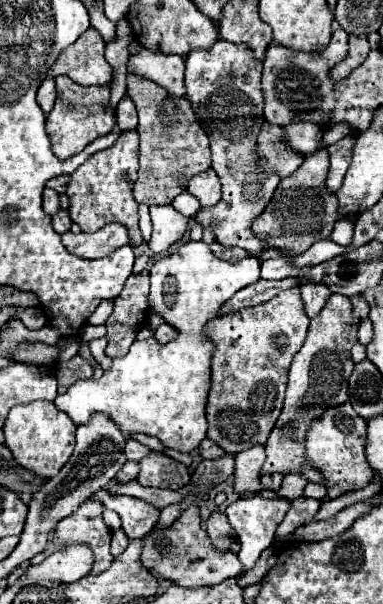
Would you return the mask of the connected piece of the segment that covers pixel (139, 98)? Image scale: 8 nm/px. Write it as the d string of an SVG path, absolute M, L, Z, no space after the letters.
M128 73L128 95L134 101L140 117L136 129L140 135L140 149L138 149L140 169L138 169L138 179L134 183L134 197L138 203L146 205L168 205L176 195L180 195L186 189L190 175L196 175L210 167L212 159L210 159L208 135L200 127L186 97L176 97L174 99L176 115L164 117L158 109L162 99L170 95L156 83L132 73Z

